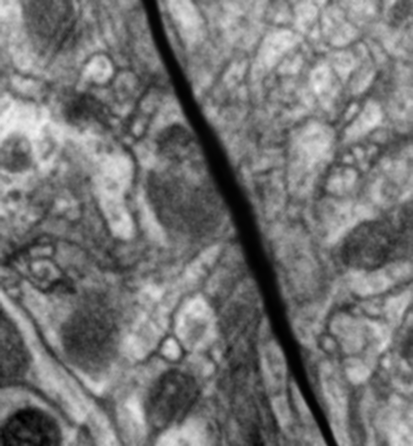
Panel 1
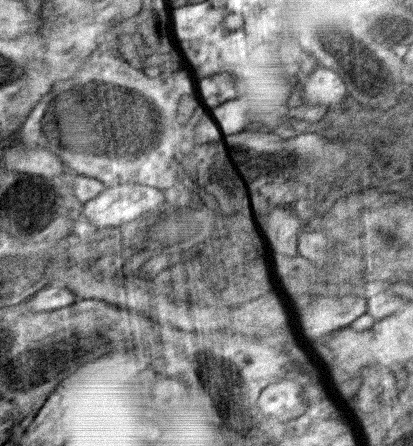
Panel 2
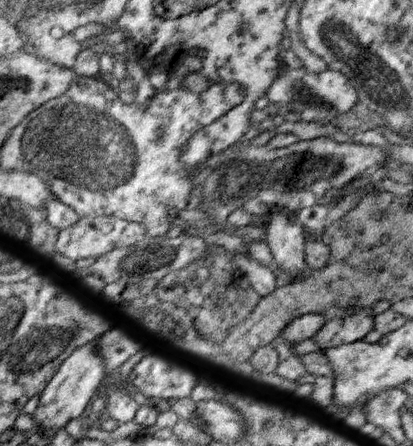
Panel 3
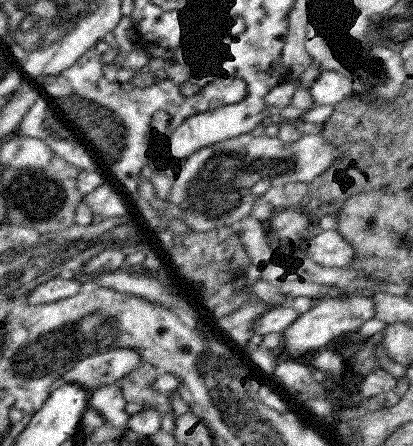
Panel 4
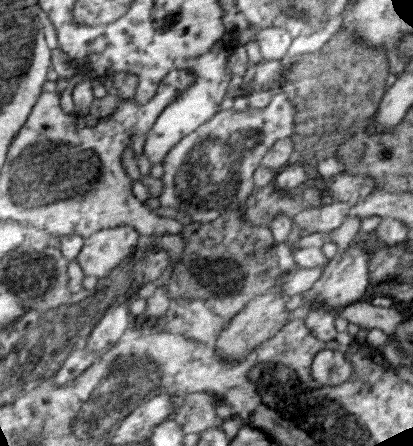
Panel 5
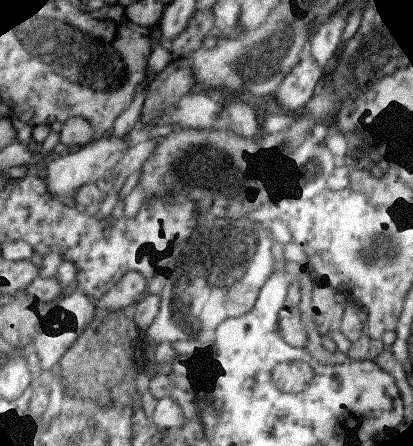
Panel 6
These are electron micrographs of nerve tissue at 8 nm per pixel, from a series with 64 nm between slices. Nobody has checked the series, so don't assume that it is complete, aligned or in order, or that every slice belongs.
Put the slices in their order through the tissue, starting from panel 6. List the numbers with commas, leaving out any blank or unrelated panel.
6, 1, 5, 4, 2, 3

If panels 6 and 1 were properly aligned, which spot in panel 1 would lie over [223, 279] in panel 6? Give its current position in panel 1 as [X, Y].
[173, 194]

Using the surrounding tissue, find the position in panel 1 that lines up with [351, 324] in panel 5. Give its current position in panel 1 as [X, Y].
[354, 150]

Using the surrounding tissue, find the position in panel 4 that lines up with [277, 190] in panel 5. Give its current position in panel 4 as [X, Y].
[275, 226]

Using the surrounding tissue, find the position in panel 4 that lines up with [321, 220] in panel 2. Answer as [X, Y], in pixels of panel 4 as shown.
[329, 221]

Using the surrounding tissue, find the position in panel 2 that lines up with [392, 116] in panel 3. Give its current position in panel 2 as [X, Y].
[383, 112]

